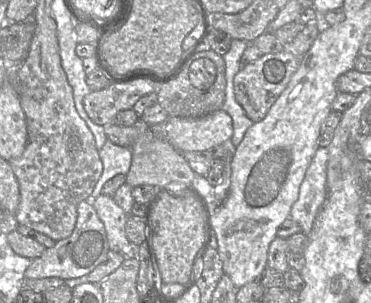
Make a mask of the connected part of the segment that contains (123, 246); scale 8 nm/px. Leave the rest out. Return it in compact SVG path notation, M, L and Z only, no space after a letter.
M100 194L92 205L102 221L111 251L121 253L126 258L136 258L138 246L132 244L125 231L128 214L109 195Z

